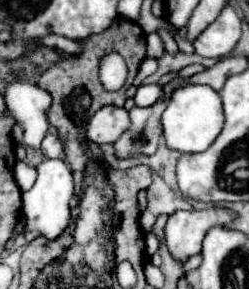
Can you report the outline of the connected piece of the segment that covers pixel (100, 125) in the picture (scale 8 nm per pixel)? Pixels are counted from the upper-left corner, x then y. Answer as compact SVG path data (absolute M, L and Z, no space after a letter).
M104 106L104 110L98 110L90 122L84 128L84 136L96 144L104 142L116 142L116 138L128 130L130 118L124 108L118 106Z

